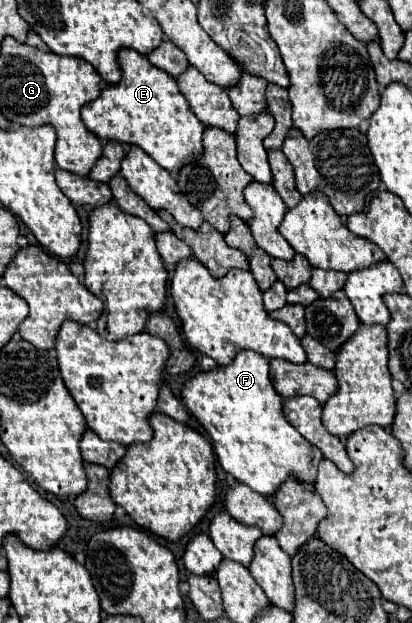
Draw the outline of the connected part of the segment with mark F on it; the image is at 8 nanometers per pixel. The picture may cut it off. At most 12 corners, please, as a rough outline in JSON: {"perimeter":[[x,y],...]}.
{"perimeter":[[269,359],[183,385],[221,467],[263,497],[323,455],[283,415]]}

